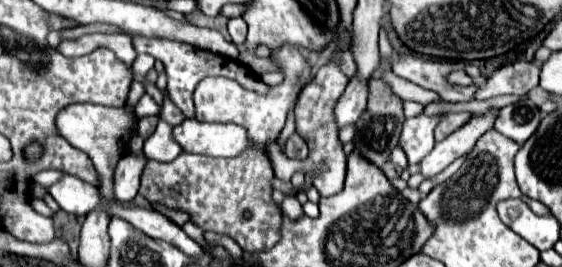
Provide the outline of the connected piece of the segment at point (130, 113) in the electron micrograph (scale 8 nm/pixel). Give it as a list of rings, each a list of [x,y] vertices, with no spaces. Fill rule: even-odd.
[[[70,104],[62,108],[56,116],[56,130],[58,134],[68,140],[74,148],[86,152],[98,172],[98,192],[106,196],[106,200],[114,200],[114,192],[110,192],[110,180],[114,174],[114,164],[122,158],[128,148],[130,138],[136,134],[138,116],[132,108],[108,108],[100,104]]]

